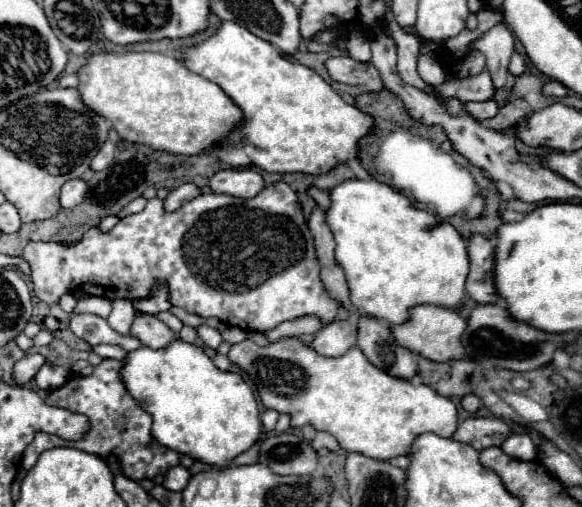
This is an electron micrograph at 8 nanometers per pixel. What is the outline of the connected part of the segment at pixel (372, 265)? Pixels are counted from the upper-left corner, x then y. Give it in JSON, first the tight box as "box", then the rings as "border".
{"box":[326,180,470,324],"border":[[[346,180],[340,186],[336,186],[334,190],[330,190],[330,198],[332,198],[332,206],[330,206],[330,210],[326,210],[326,222],[334,234],[334,240],[336,240],[336,262],[344,268],[348,288],[352,288],[352,304],[356,306],[358,312],[370,314],[376,318],[384,318],[390,324],[404,324],[404,320],[408,320],[408,308],[414,308],[416,304],[436,304],[442,308],[452,308],[452,310],[460,308],[464,304],[464,294],[466,294],[464,284],[466,284],[468,268],[470,268],[468,246],[452,224],[440,222],[434,214],[416,208],[404,194],[396,192],[394,188],[390,188],[388,184],[382,184],[378,180]]]}

